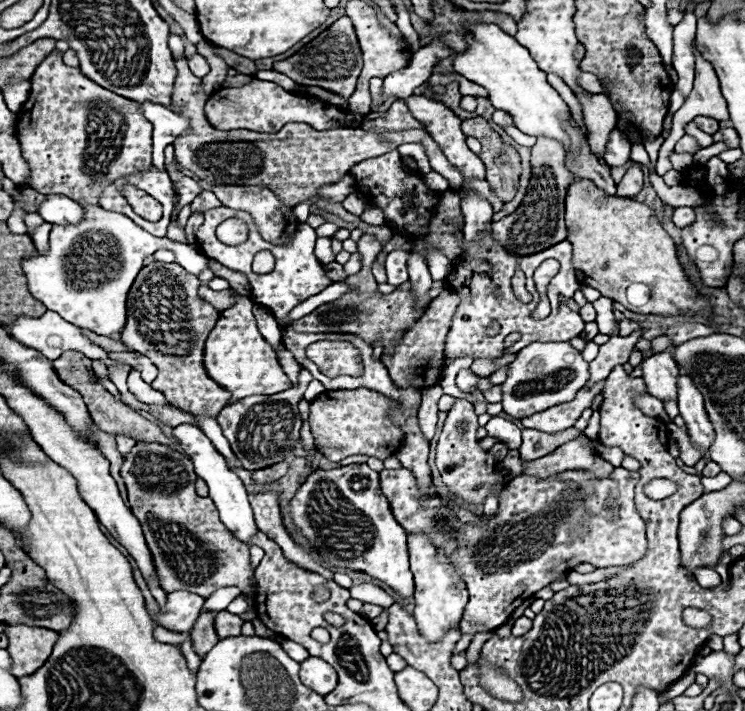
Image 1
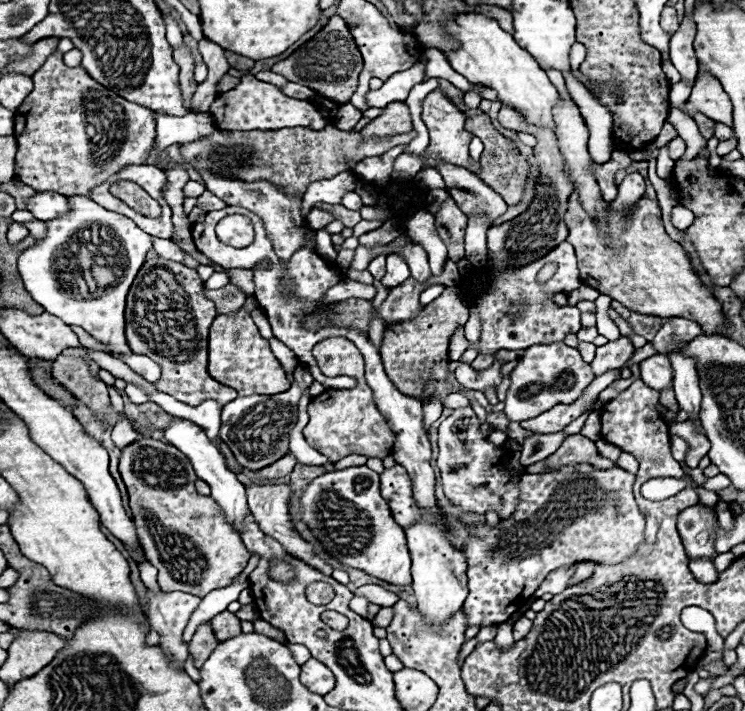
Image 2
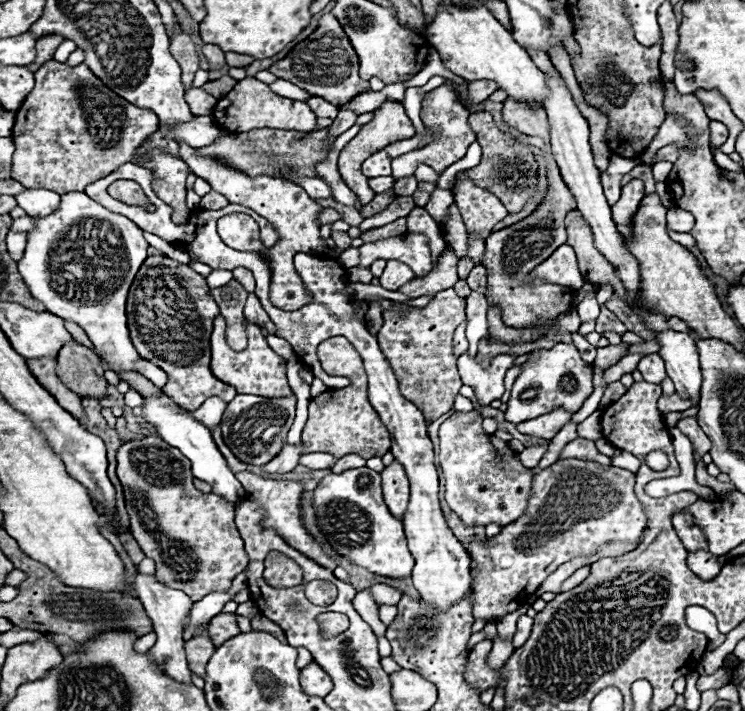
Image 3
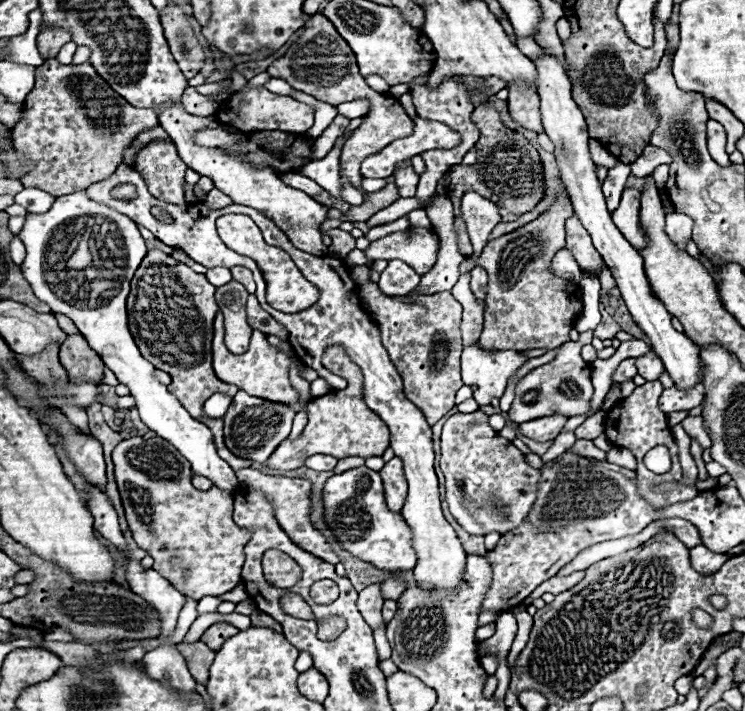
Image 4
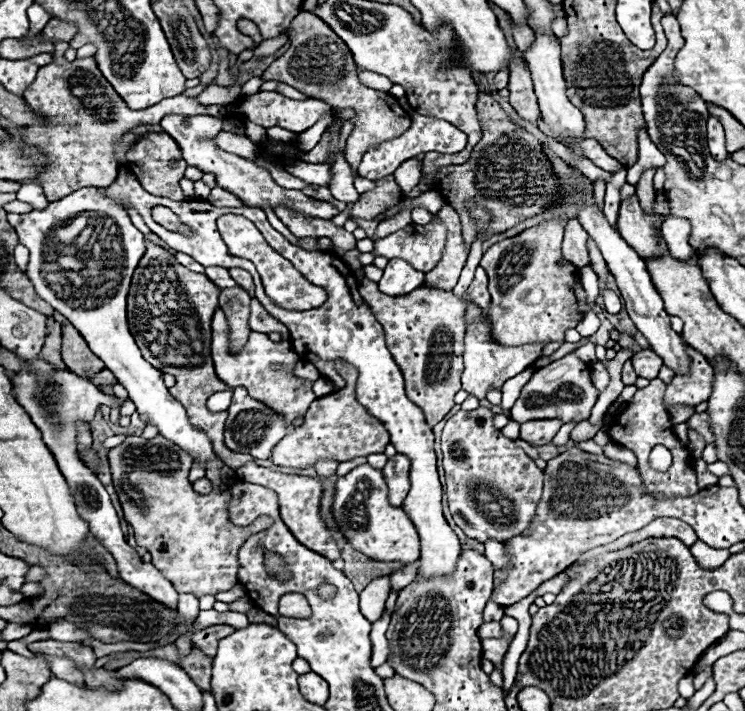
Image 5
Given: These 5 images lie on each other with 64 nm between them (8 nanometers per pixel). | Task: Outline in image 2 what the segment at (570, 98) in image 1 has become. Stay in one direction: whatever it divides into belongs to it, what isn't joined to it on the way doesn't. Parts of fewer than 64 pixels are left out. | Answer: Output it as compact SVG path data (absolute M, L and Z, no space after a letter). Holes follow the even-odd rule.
M548 68L546 70L546 74L548 74L548 78L550 78L550 82L560 90L560 94L562 96L570 96L568 92L566 92L566 86L564 86L564 78L562 78L562 74L558 72L558 70L554 70L554 68Z

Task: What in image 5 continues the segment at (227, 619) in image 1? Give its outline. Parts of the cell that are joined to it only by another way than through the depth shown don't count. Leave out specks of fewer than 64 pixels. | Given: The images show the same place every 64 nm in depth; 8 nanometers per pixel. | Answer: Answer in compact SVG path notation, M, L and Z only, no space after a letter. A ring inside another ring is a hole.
M216 624L216 626L208 626L202 630L196 630L192 634L192 644L196 648L200 648L206 656L216 656L216 648L218 648L218 640L222 640L224 636L228 636L228 632L234 632L232 626L226 624Z

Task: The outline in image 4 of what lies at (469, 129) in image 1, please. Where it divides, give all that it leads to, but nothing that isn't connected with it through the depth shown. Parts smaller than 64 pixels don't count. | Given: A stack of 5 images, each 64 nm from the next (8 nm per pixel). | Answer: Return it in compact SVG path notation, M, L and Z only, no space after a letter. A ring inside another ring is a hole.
M492 102L478 104L472 120L480 128L480 140L476 144L476 164L462 166L462 168L450 168L450 184L446 188L448 198L452 200L454 212L456 212L456 232L458 232L458 246L464 256L470 256L470 238L462 212L460 212L460 200L466 192L474 190L486 200L494 202L498 206L502 222L514 222L518 216L530 212L542 198L544 198L544 164L540 160L538 148L524 138L520 132L514 132L506 128L500 120L500 114L496 112Z

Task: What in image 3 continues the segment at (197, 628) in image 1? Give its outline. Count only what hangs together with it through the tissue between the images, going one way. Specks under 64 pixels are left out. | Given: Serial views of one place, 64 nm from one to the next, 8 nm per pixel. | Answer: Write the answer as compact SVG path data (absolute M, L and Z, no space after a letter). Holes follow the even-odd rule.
M204 630L200 636L188 640L188 642L184 644L184 650L186 650L186 658L188 658L190 670L192 670L196 676L204 678L204 674L206 674L206 664L208 664L212 652L216 650L214 644L212 644L212 640L210 640L210 636L208 636L208 632Z

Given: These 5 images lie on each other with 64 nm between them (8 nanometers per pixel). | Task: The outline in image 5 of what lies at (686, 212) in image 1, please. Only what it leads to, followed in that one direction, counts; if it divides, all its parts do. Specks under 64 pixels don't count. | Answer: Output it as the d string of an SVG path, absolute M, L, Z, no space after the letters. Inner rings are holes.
M670 218L662 226L662 236L670 246L670 254L680 260L688 262L692 254L692 246L688 244L688 234L690 234L690 224L684 218Z

